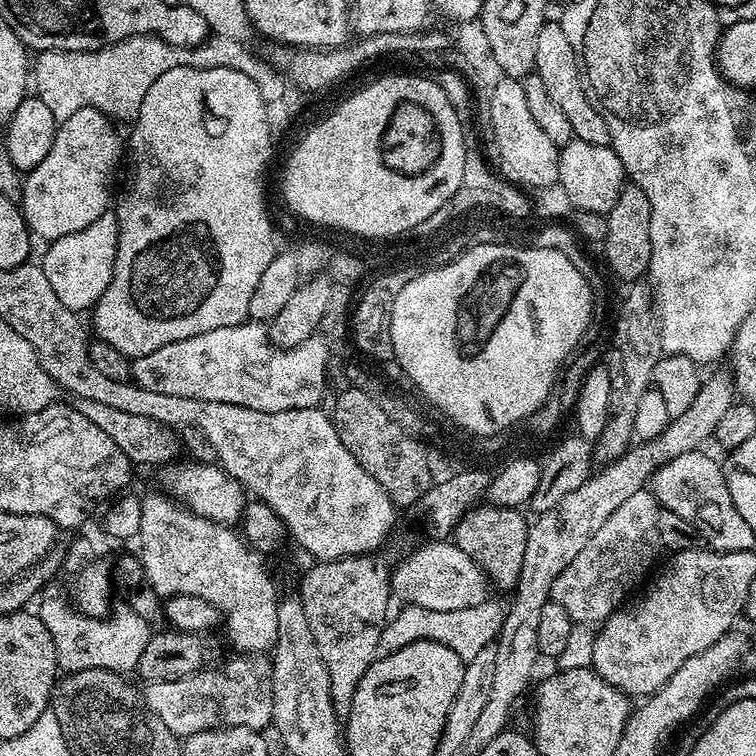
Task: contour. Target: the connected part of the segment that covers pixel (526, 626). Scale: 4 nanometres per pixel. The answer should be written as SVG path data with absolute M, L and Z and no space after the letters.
M716 372L709 380L707 377L700 385L698 398L694 398L694 402L690 404L686 414L671 417L662 435L656 436L652 440L633 443L627 452L623 452L622 455L615 457L611 462L605 463L608 465L601 472L599 469L595 474L589 476L585 484L578 486L578 490L566 494L566 498L562 498L562 502L558 502L550 510L539 513L535 517L536 521L533 519L529 523L521 576L517 580L514 595L512 596L516 597L513 598L512 605L507 605L504 621L500 627L500 635L495 641L494 682L490 686L490 699L486 701L486 706L482 710L482 715L478 717L478 722L474 722L474 730L470 730L467 742L469 749L478 750L482 746L486 746L486 742L498 738L498 734L506 731L509 727L508 719L512 716L512 707L515 706L516 699L523 694L528 683L530 683L529 686L533 683L532 671L535 670L536 663L541 663L542 660L538 650L538 621L542 615L542 606L550 603L550 597L556 587L556 580L562 574L562 570L566 569L570 562L574 562L574 558L578 558L578 553L585 548L586 542L590 542L590 538L594 538L594 534L598 534L600 527L606 523L606 518L610 518L610 514L614 514L614 510L618 510L618 506L622 506L622 502L626 502L626 498L631 498L634 494L645 491L649 487L652 475L660 467L682 454L703 449L705 447L703 444L715 437L718 422L722 422L726 410L730 410L730 406L734 403L733 381L725 373L724 376L722 373Z

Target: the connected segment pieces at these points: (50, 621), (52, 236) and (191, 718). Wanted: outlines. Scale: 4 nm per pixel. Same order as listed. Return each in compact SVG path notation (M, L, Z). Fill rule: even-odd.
M47 596L39 601L38 615L46 630L50 630L50 638L54 638L56 662L65 673L82 670L106 670L113 674L136 672L142 650L146 650L146 642L154 635L142 618L125 606L120 606L117 612L115 609L107 618L88 616L60 596Z
M83 107L70 118L57 125L54 145L46 158L32 168L23 179L23 194L21 211L28 224L29 231L37 238L46 242L65 237L66 234L76 233L85 229L91 222L96 221L102 213L109 209L112 202L112 186L118 160L122 158L122 140L119 140L114 130L113 121L94 107Z
M240 654L221 668L205 667L174 682L151 682L143 689L144 705L166 725L177 738L193 736L202 730L215 728L267 729L272 723L272 662L264 654Z

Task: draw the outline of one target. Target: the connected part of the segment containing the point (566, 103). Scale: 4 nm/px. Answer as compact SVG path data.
M545 19L542 30L538 30L536 73L542 78L550 98L554 98L554 103L562 109L562 114L566 114L575 139L590 142L590 146L611 145L610 126L606 126L606 118L602 118L602 114L594 107L584 88L582 61L578 55L577 45L570 38L566 38L566 30L562 30L559 19Z

